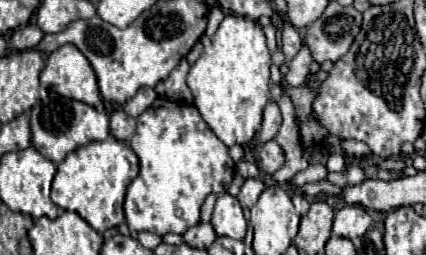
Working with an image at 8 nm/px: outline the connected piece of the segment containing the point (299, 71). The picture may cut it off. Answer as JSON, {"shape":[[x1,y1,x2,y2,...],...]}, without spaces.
{"shape":[[304,44,300,48,300,52,292,58,292,62,288,64,288,72,286,72,286,82,290,86,302,86,310,74,310,62,312,62,312,56,310,56,310,50,308,46]]}

